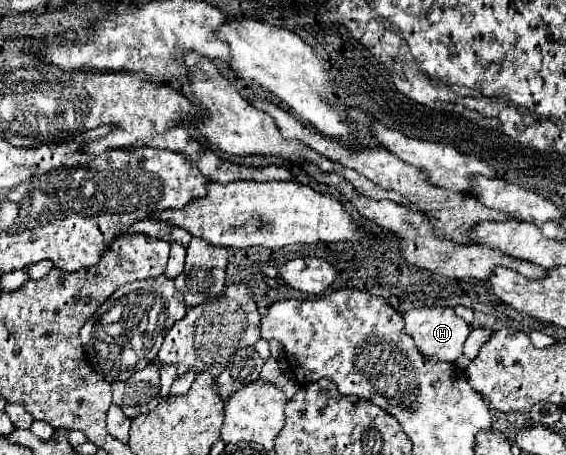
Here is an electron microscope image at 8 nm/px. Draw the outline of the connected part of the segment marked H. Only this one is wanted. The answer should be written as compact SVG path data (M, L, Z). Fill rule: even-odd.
M421 306L421 308L411 308L403 312L405 320L405 330L415 338L415 344L423 350L427 356L437 356L443 362L455 362L461 356L463 342L467 340L471 326L455 314L453 308L445 306Z

